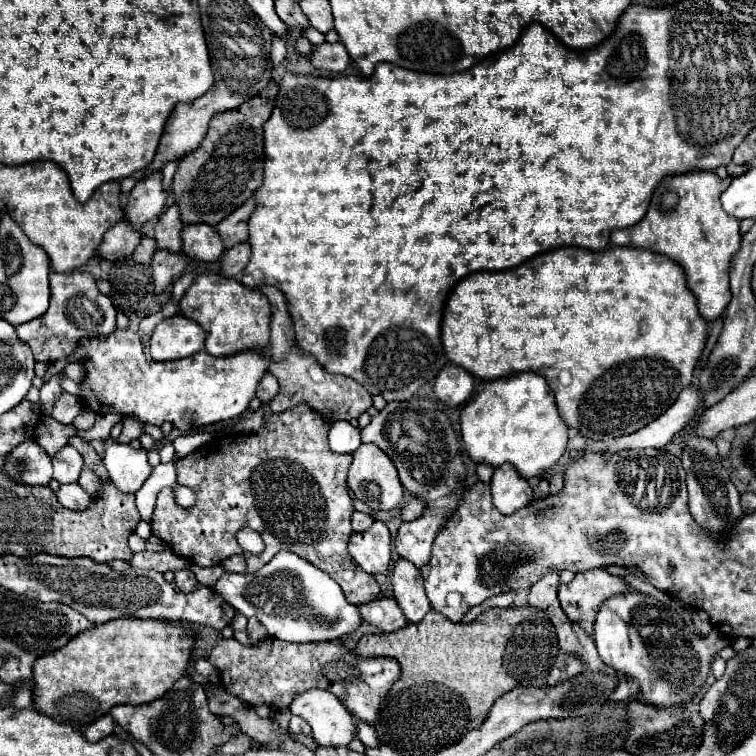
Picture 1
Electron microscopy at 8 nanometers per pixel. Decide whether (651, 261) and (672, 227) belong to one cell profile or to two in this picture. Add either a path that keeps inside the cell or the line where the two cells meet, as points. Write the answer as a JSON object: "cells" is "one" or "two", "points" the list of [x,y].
{"cells":"two","points":[[610,244],[652,250],[652,252],[658,252],[658,254],[666,255],[668,258],[675,260],[684,269],[688,286],[692,289],[694,296]]}

